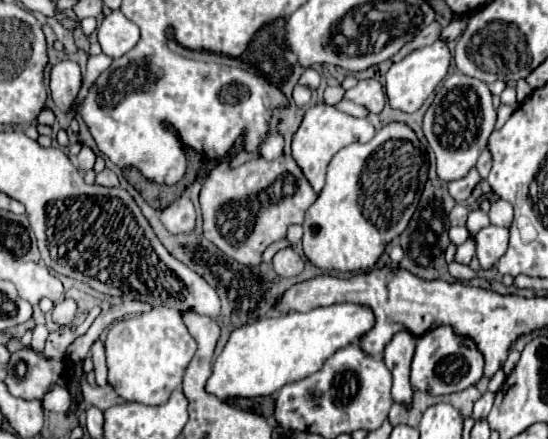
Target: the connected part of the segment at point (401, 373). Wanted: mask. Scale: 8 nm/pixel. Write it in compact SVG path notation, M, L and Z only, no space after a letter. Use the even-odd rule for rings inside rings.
M398 331L392 341L384 347L384 363L394 377L392 399L396 403L408 405L412 401L412 385L410 385L410 363L414 355L416 337L408 331Z

